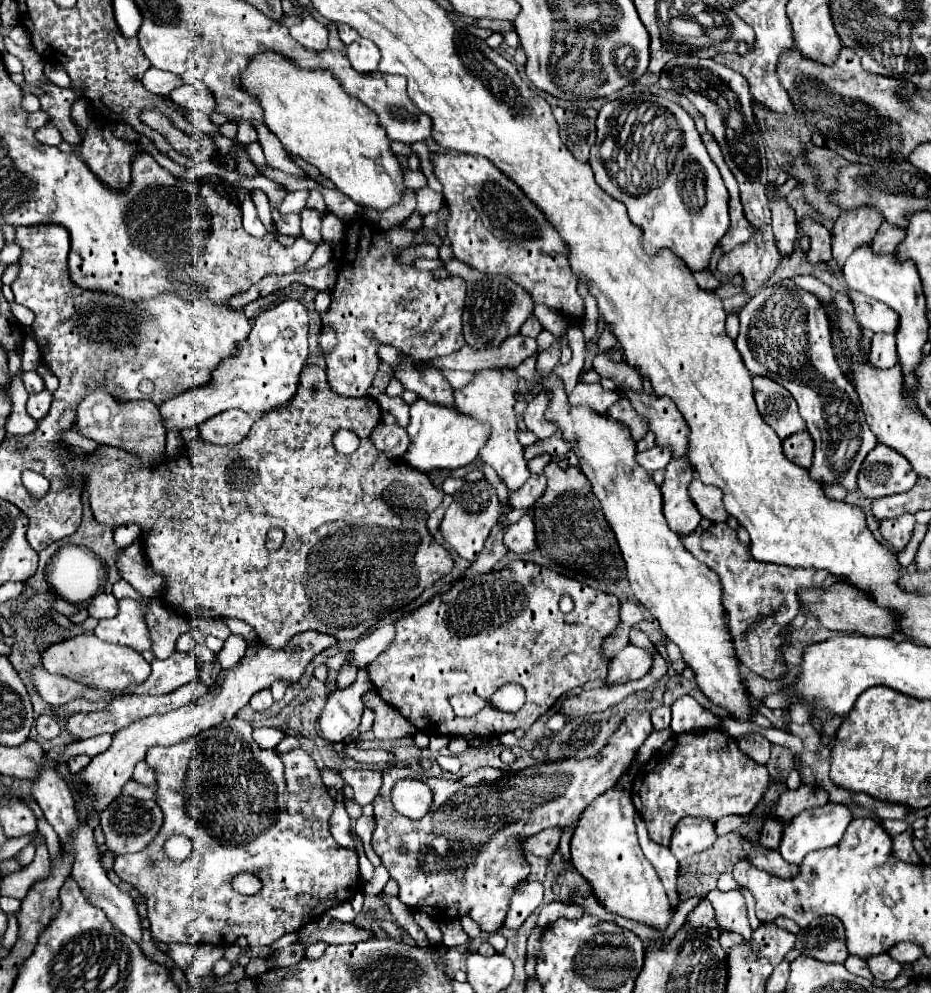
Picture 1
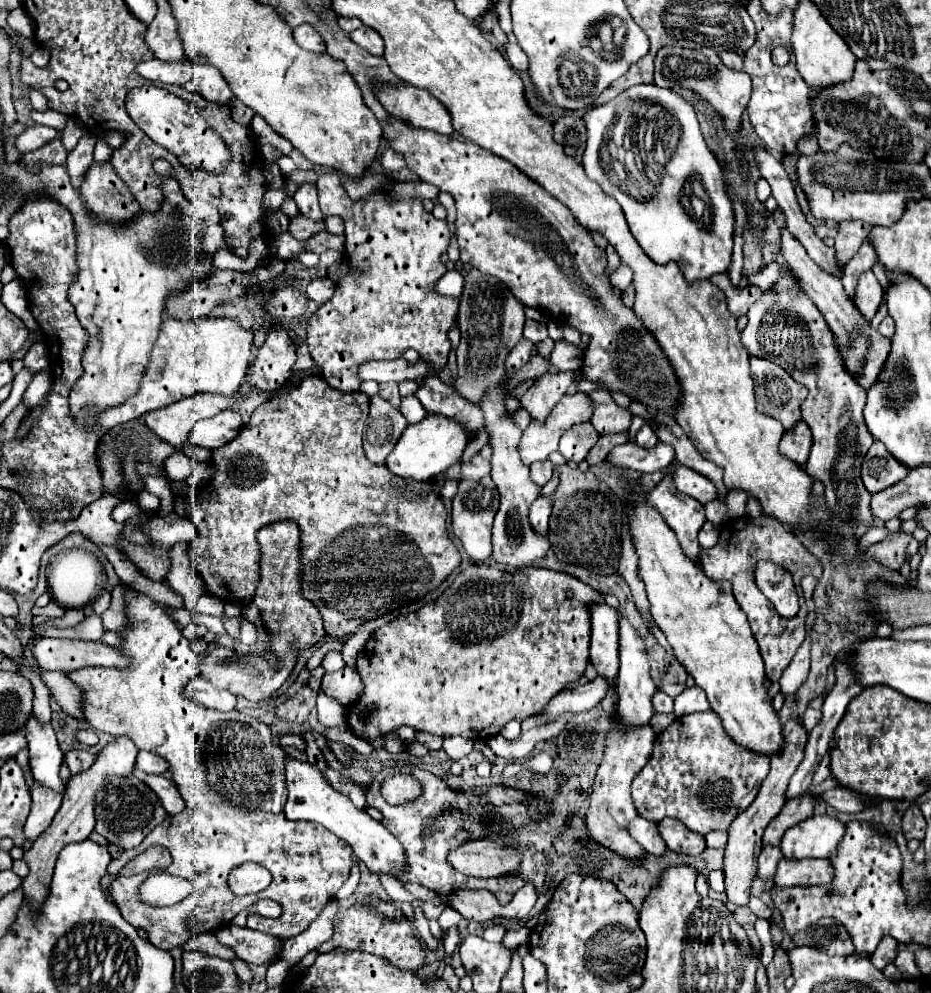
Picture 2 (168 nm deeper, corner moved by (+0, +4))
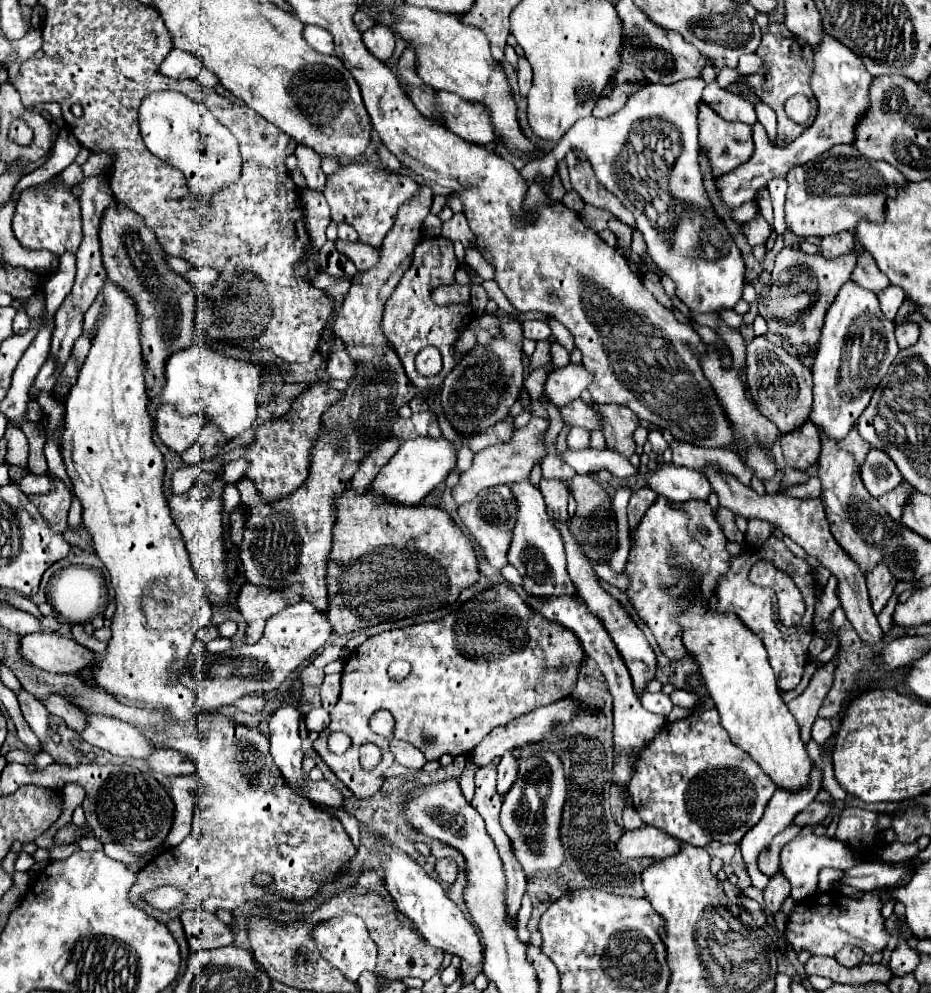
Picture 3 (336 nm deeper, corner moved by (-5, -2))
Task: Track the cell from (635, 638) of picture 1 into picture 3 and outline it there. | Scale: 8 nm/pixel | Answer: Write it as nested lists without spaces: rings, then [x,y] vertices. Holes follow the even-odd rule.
[[[510,751],[500,759],[500,763],[496,767],[496,771],[498,771],[496,789],[500,795],[504,795],[512,787],[512,783],[516,779],[516,763],[518,763],[518,759]]]

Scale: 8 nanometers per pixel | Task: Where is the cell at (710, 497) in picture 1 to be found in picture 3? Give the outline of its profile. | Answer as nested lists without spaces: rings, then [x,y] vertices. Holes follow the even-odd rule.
[[[664,465],[656,473],[652,473],[648,487],[658,495],[664,495],[672,503],[684,503],[690,499],[706,501],[712,491],[704,473],[676,465]]]

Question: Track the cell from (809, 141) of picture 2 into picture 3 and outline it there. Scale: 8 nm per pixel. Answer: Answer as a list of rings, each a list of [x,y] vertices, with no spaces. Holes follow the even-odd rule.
[[[824,35],[820,47],[814,51],[814,75],[810,81],[812,93],[818,101],[818,115],[814,123],[808,129],[804,129],[804,133],[796,141],[792,141],[788,147],[772,147],[768,143],[767,133],[762,123],[756,123],[754,125],[756,151],[752,159],[744,163],[744,167],[738,167],[736,171],[730,171],[728,175],[722,175],[720,179],[716,179],[716,191],[720,199],[730,209],[736,209],[746,201],[752,201],[754,193],[760,187],[766,187],[770,179],[786,177],[792,167],[820,157],[824,151],[828,151],[834,145],[854,143],[856,141],[854,129],[862,121],[862,117],[868,113],[868,107],[870,107],[868,87],[872,79],[874,77],[866,71],[864,63],[858,59],[854,51],[850,51],[842,43],[836,43],[836,39],[832,39],[830,35]]]

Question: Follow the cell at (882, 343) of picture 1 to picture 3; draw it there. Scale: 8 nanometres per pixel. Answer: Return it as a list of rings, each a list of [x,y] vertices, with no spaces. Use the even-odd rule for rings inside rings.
[[[888,285],[886,289],[882,289],[878,293],[878,301],[880,301],[880,307],[882,307],[882,313],[888,317],[888,319],[894,319],[896,317],[896,311],[900,309],[900,303],[906,299],[904,291],[900,291],[900,287],[896,285]]]

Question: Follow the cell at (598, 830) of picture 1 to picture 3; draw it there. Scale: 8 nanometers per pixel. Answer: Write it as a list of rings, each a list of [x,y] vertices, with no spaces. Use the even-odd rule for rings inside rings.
[[[528,595],[528,603],[548,621],[556,621],[560,625],[564,625],[566,629],[570,629],[584,653],[594,659],[598,663],[598,667],[602,669],[608,689],[614,697],[614,747],[616,747],[616,761],[614,761],[614,783],[620,785],[626,793],[628,787],[628,775],[632,775],[632,761],[634,755],[638,755],[644,749],[644,743],[648,743],[648,739],[652,739],[652,735],[656,735],[656,731],[660,731],[660,727],[664,727],[666,719],[644,711],[644,707],[640,707],[640,699],[638,693],[632,687],[632,679],[628,673],[628,667],[624,665],[624,661],[620,659],[620,653],[616,651],[610,635],[604,631],[604,627],[600,627],[600,621],[596,617],[592,617],[592,613],[584,607],[584,603],[580,603],[580,599],[576,599],[576,595],[566,595],[560,599],[548,599],[548,603],[540,603],[540,599],[532,599],[532,595]]]

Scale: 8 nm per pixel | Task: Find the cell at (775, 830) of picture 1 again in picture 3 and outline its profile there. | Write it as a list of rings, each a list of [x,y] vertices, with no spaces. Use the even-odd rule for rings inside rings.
[[[774,875],[774,877],[770,877],[768,887],[764,889],[764,907],[770,913],[778,913],[788,895],[790,895],[788,879],[784,879],[784,875]]]

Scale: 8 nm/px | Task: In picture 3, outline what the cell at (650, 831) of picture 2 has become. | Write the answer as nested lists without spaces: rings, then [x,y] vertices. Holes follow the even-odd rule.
[[[626,807],[624,813],[622,813],[622,817],[624,817],[624,829],[626,829],[626,831],[632,831],[632,829],[644,825],[644,821],[642,821],[640,815],[634,811],[634,807]]]

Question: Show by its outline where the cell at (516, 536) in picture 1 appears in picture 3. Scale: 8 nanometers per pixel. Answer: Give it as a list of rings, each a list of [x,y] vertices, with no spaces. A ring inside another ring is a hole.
[[[540,479],[540,491],[546,499],[546,507],[548,507],[548,515],[560,515],[560,519],[568,519],[568,497],[570,497],[570,489],[564,481],[560,479]]]

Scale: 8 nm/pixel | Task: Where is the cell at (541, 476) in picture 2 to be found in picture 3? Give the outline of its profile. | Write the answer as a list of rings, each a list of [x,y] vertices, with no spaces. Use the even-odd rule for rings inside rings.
[[[548,453],[542,459],[542,473],[546,479],[564,479],[564,481],[570,481],[576,475],[576,471],[568,467],[556,453]]]

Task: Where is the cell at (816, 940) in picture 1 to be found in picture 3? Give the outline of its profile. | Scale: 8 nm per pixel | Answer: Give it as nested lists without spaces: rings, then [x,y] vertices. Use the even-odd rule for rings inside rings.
[[[844,947],[842,951],[836,953],[836,961],[844,967],[856,967],[862,963],[862,957],[864,957],[864,951],[860,951],[858,947]]]

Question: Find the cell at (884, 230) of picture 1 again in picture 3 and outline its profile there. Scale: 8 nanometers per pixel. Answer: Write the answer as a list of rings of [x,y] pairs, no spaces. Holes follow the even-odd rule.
[[[848,281],[828,309],[822,327],[822,337],[812,365],[814,403],[810,421],[818,425],[826,437],[842,441],[868,407],[874,389],[886,375],[898,351],[894,323],[884,319],[876,293]]]

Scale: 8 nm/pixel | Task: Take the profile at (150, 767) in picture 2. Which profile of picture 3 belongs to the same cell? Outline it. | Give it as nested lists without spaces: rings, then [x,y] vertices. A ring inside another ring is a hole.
[[[158,749],[152,757],[148,757],[148,763],[162,775],[190,775],[196,771],[194,761],[176,749]]]

